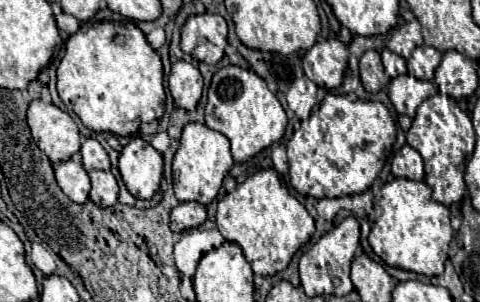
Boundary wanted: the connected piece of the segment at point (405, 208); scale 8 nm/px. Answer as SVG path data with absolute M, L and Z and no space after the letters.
M395 178L387 182L375 198L377 218L369 234L373 252L387 264L403 270L411 270L425 276L443 274L453 228L449 220L449 208L431 200L431 188L425 182Z

